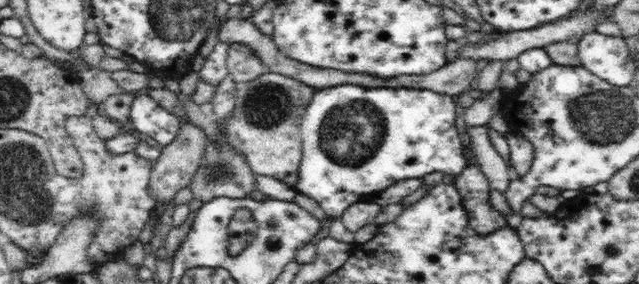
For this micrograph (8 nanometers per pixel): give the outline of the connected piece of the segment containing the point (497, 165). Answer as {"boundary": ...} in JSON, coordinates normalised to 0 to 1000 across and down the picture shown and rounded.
{"boundary":[[[765,433],[748,447],[732,447],[731,468],[736,475],[736,500],[740,511],[746,581],[754,609],[764,627],[765,655],[770,669],[789,680],[804,634],[792,567],[779,542],[779,532],[767,500],[764,475]]]}

